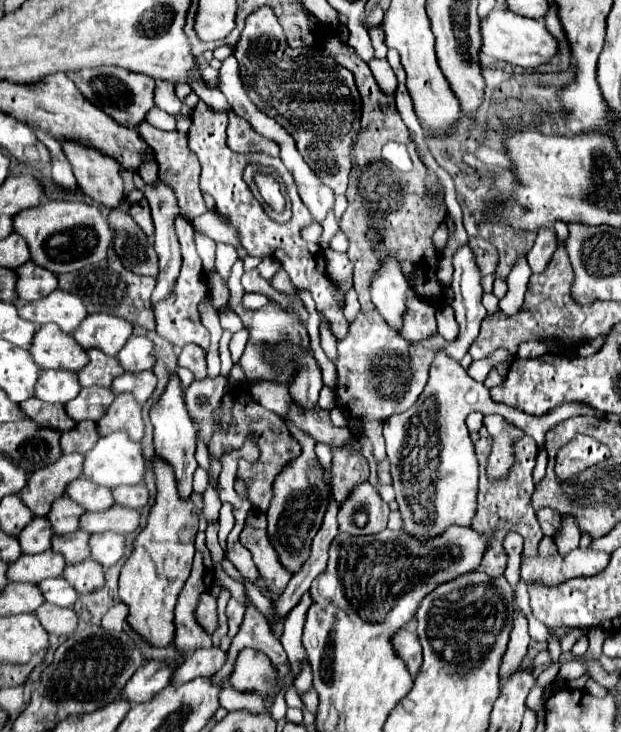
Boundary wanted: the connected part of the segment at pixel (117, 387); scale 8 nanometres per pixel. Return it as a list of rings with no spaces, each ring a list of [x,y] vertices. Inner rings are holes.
[[[144,370],[144,372],[124,372],[120,378],[116,378],[116,382],[112,382],[112,392],[120,394],[120,392],[132,392],[136,394],[136,400],[140,400],[142,404],[152,396],[156,388],[156,376],[152,370]]]

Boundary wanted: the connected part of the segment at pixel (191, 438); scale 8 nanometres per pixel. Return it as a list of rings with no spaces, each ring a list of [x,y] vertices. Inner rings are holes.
[[[176,374],[170,376],[170,382],[168,382],[166,392],[162,394],[160,402],[152,406],[150,420],[152,420],[152,426],[154,426],[156,456],[172,466],[174,476],[176,476],[176,484],[178,484],[178,490],[180,490],[180,498],[186,500],[186,498],[192,496],[192,476],[194,476],[194,472],[198,468],[198,462],[194,458],[194,452],[196,452],[196,430],[194,430],[194,424],[192,424],[190,414],[186,410],[184,392],[182,392],[182,386],[180,386],[180,380],[176,378]]]

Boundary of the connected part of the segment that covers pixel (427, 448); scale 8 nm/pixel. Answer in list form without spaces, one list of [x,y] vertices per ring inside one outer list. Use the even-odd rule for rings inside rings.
[[[436,352],[430,366],[430,380],[416,406],[384,424],[386,454],[394,480],[396,502],[404,520],[404,532],[418,540],[432,540],[454,524],[472,524],[476,514],[478,462],[464,422],[470,412],[502,414],[508,422],[532,436],[540,448],[544,446],[546,432],[558,422],[574,416],[596,415],[596,410],[578,402],[557,406],[552,414],[548,414],[548,418],[532,418],[522,410],[498,406],[490,396],[482,396],[482,384],[476,380],[466,380],[466,372],[462,372],[460,362],[450,358],[446,352]]]

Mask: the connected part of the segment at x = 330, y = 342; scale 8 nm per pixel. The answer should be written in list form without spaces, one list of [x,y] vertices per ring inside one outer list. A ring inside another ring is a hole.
[[[320,314],[320,344],[322,344],[322,350],[326,352],[326,356],[336,362],[336,338],[328,326],[328,320],[326,316]]]

